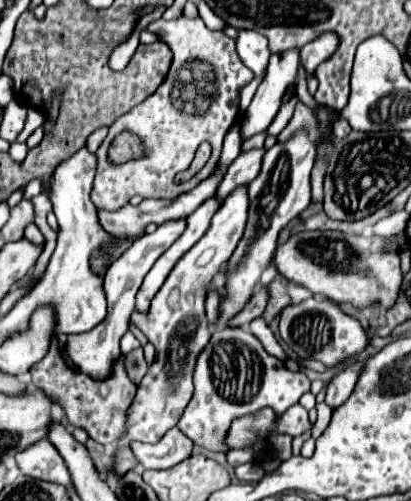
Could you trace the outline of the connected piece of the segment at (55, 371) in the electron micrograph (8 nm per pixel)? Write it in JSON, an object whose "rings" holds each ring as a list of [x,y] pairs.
{"rings":[[[53,337],[47,355],[33,369],[29,369],[29,373],[31,373],[31,383],[65,411],[65,417],[69,419],[71,425],[83,427],[89,433],[89,437],[101,445],[113,445],[119,441],[119,437],[125,435],[127,413],[137,393],[137,385],[127,377],[123,361],[125,355],[119,355],[117,361],[113,361],[113,373],[105,377],[105,381],[95,381],[87,373],[77,371],[65,359],[63,351],[59,349],[57,337]]]}

